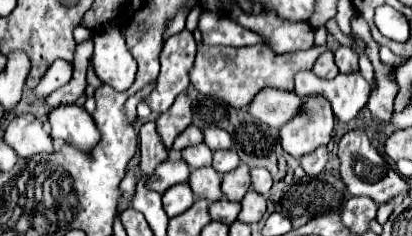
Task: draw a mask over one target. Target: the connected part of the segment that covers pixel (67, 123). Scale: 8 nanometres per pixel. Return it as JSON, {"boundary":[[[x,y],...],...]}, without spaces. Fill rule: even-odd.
{"boundary":[[[77,104],[57,106],[49,112],[51,136],[55,140],[71,142],[79,150],[91,150],[99,142],[99,130],[89,112]]]}

